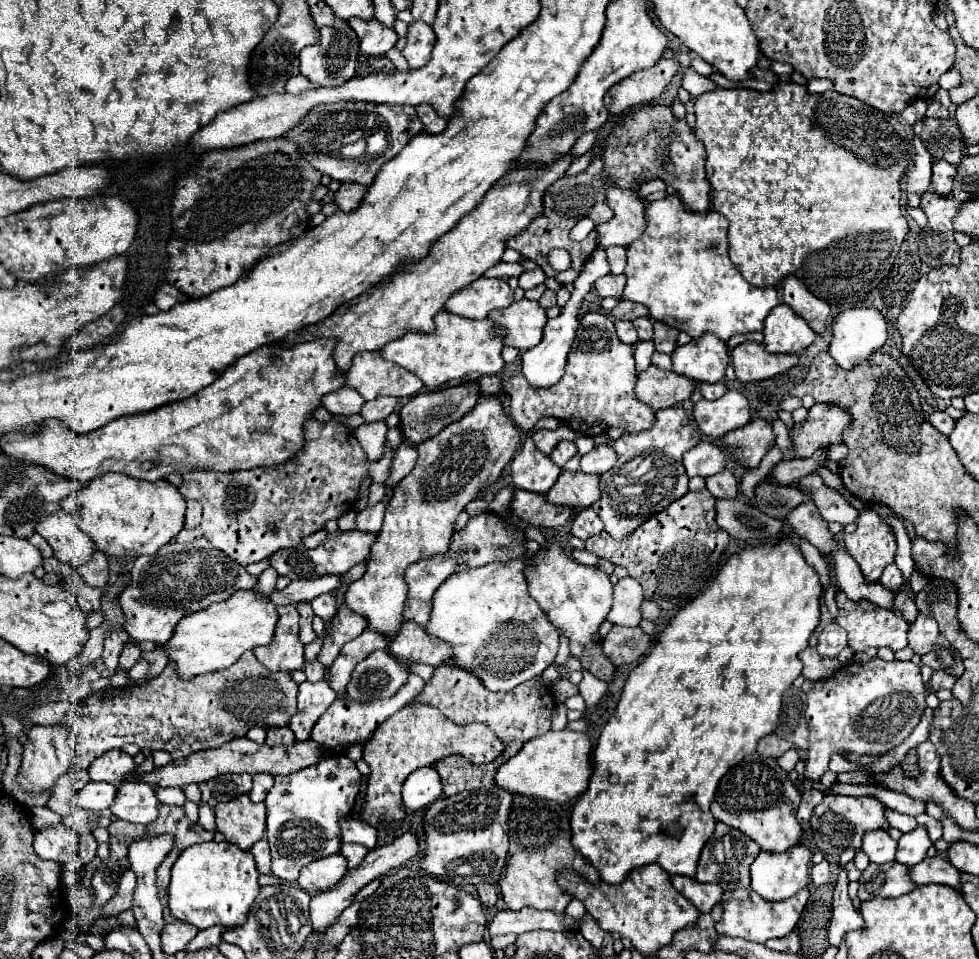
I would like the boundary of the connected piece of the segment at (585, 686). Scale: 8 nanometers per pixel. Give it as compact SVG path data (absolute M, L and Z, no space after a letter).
M583 672L583 680L579 684L579 694L583 696L587 708L593 708L605 692L607 692L607 684L603 680L595 678L589 672Z

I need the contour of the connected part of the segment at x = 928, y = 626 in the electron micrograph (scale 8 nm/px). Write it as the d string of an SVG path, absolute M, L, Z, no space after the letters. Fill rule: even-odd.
M919 614L917 620L909 628L909 646L913 648L913 652L923 656L933 648L937 636L939 636L937 622L931 616Z

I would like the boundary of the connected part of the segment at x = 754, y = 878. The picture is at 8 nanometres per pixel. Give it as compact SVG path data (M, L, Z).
M805 844L783 854L761 852L751 864L751 888L767 900L785 900L809 884L811 852Z

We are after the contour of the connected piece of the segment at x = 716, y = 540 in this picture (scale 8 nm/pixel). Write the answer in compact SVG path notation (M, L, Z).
M701 490L701 492L687 492L683 498L679 498L679 502L673 502L671 506L667 506L667 510L643 522L643 526L639 526L639 530L635 530L635 534L631 534L627 542L615 542L615 538L611 538L607 532L599 532L585 540L585 550L613 562L615 566L623 566L631 578L641 582L643 596L647 600L653 600L659 608L679 610L695 596L703 594L703 590L707 590L707 586L713 582L717 574L717 560L727 542L729 534L715 524L715 498L711 496L709 490Z

